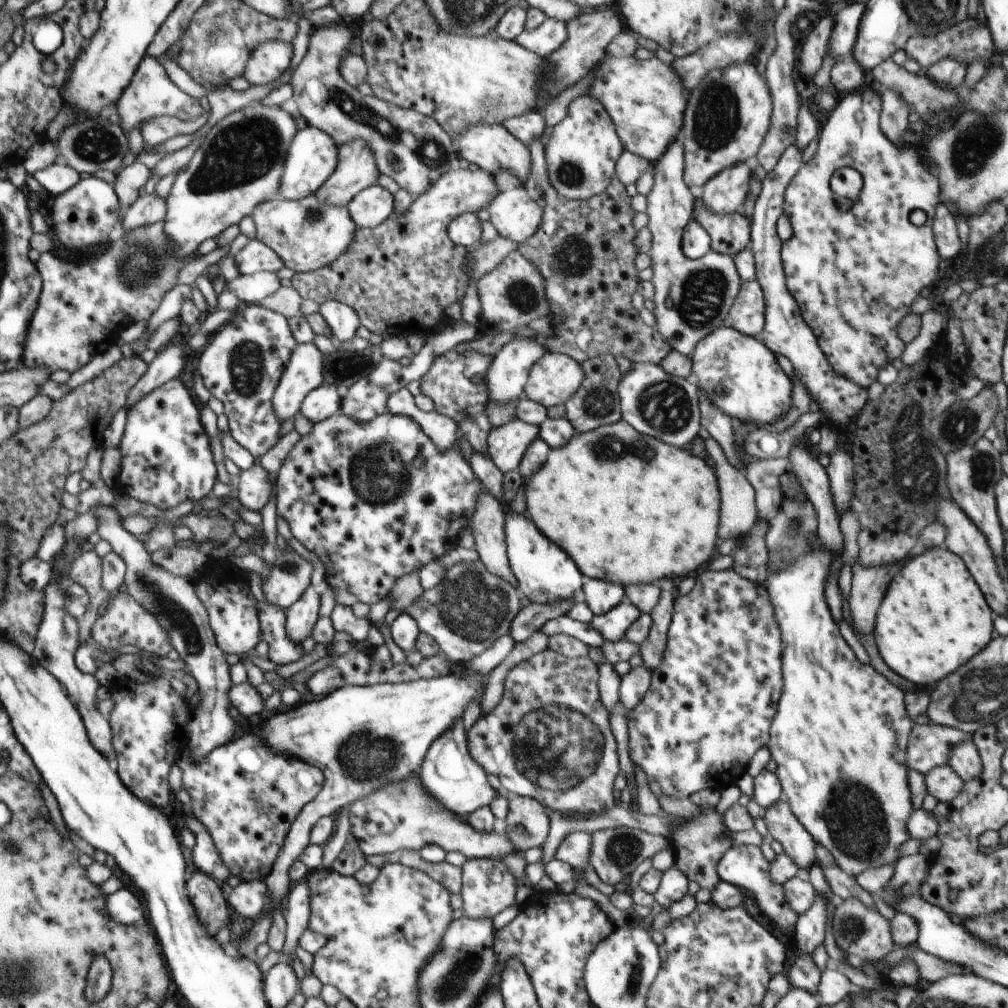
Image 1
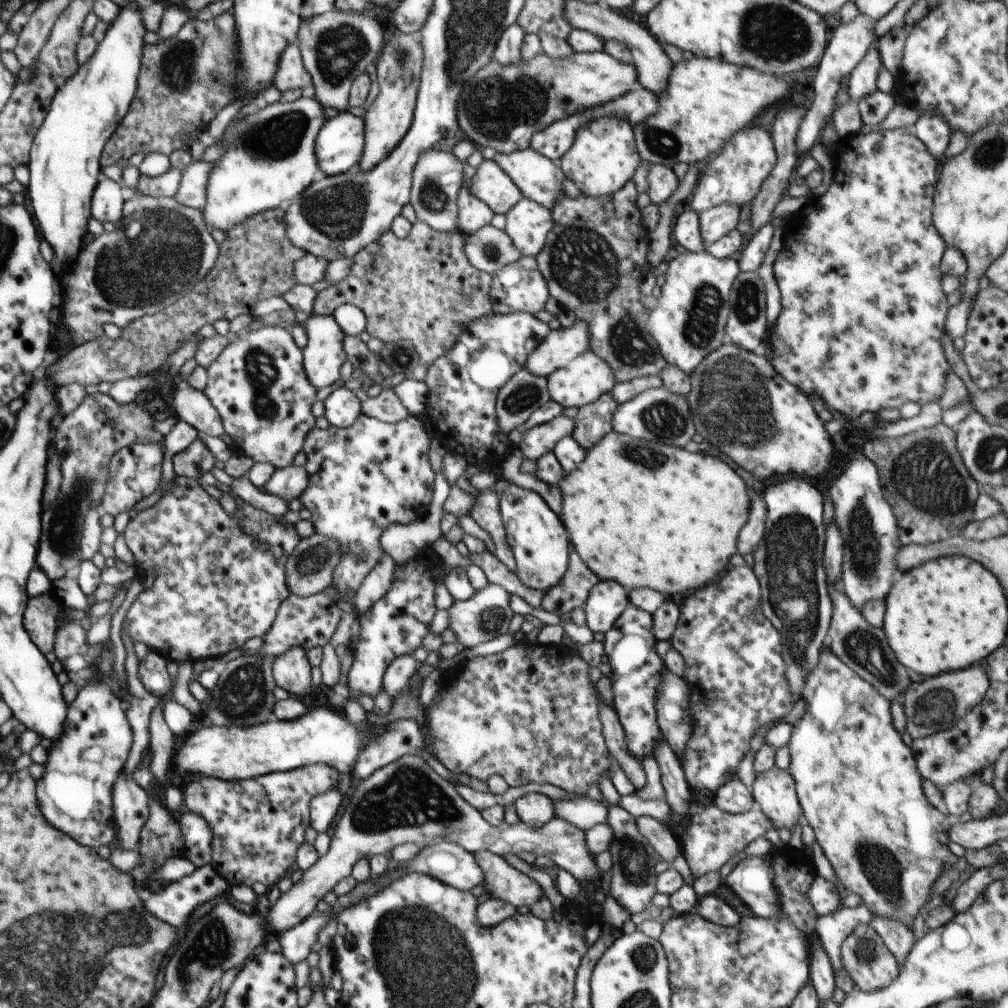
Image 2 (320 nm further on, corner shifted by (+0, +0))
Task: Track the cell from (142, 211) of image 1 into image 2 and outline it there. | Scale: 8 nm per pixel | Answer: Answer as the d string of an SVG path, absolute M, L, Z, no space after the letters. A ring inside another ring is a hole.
M193 161L182 170L181 183L174 196L180 204L198 210L205 207L208 179L213 164L205 161Z

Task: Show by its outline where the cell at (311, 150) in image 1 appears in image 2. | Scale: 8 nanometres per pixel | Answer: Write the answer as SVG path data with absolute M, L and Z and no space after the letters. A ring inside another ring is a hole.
M346 110L329 118L315 140L321 176L339 175L354 169L365 145L365 120Z

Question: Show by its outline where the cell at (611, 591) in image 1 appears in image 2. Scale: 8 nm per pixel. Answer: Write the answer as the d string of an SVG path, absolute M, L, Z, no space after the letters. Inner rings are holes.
M600 580L592 587L584 606L582 606L588 628L597 637L601 637L608 632L609 628L612 628L628 603L628 590L619 582Z

